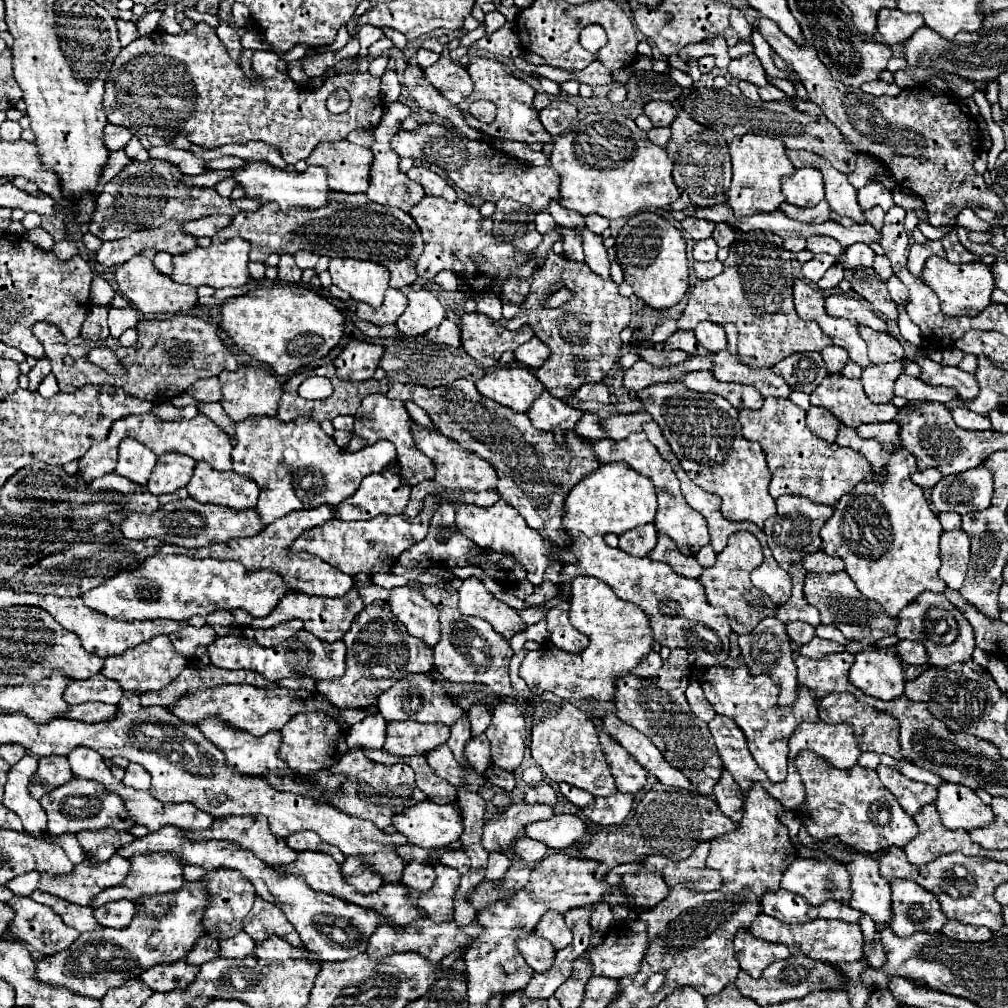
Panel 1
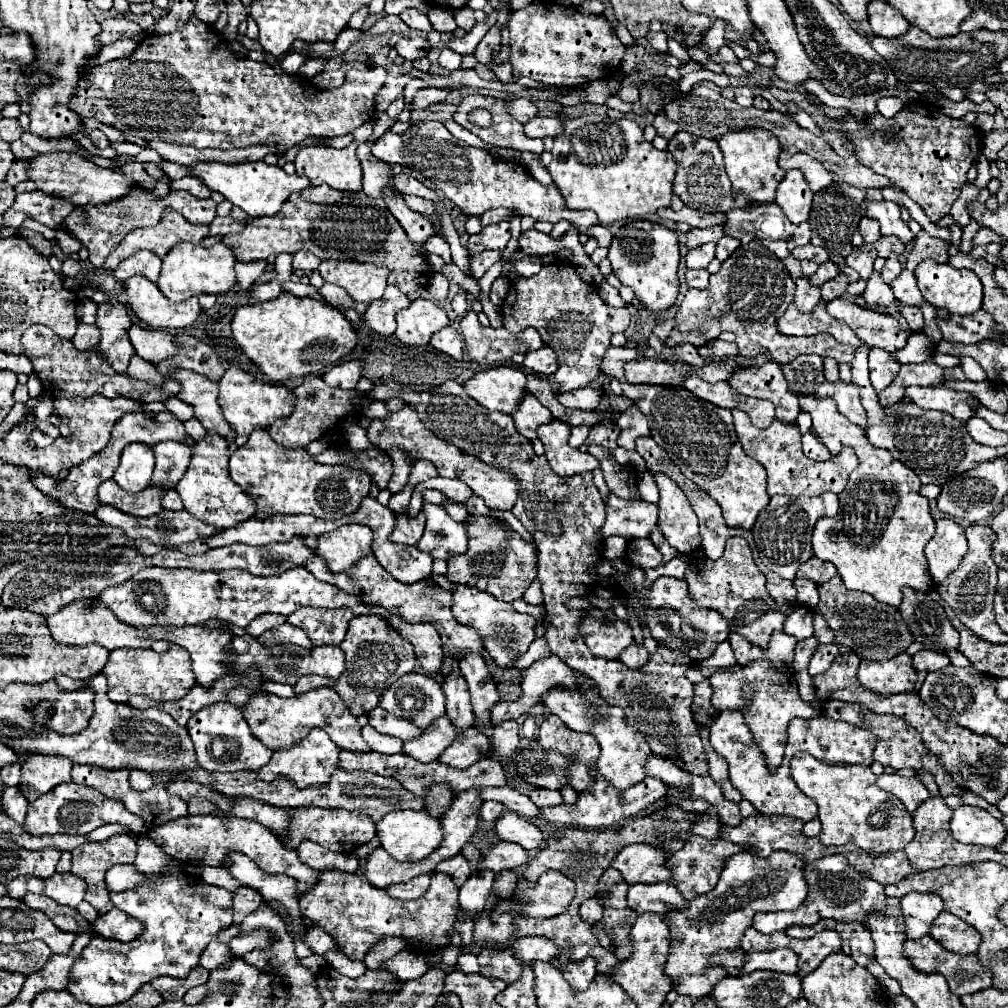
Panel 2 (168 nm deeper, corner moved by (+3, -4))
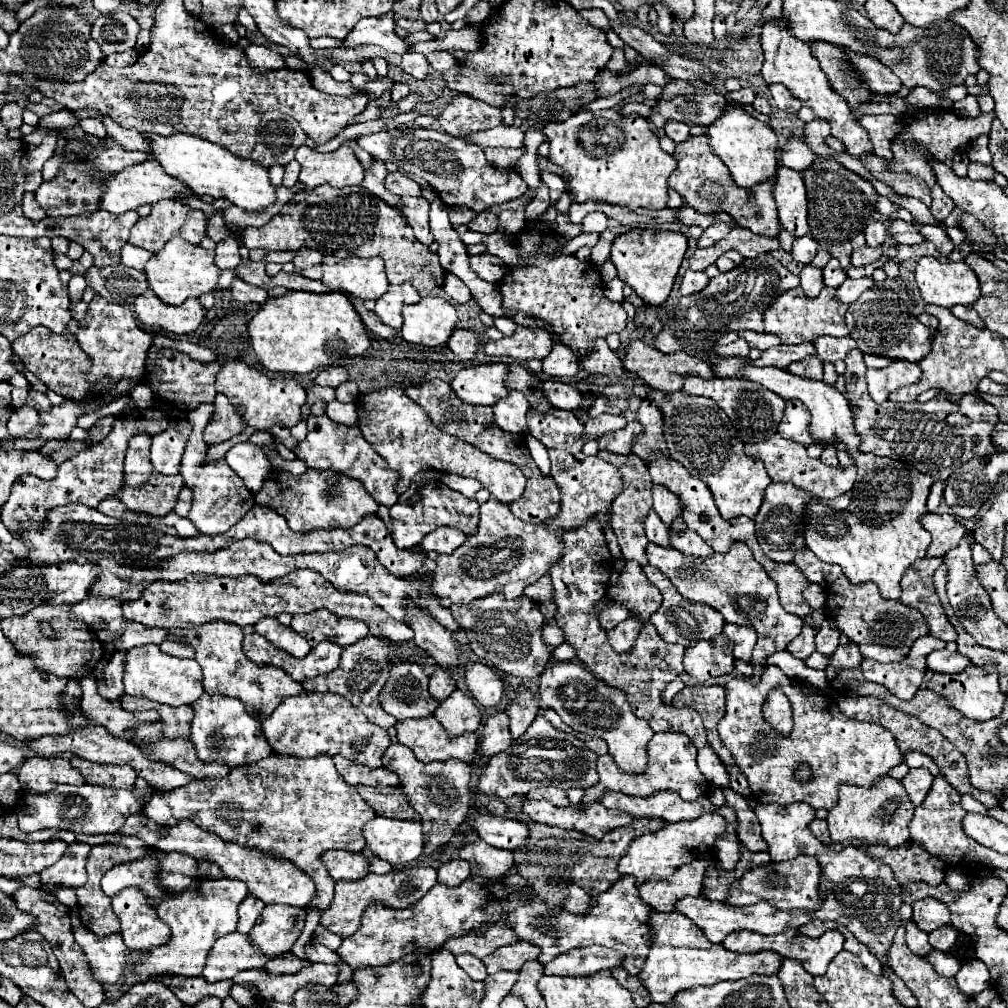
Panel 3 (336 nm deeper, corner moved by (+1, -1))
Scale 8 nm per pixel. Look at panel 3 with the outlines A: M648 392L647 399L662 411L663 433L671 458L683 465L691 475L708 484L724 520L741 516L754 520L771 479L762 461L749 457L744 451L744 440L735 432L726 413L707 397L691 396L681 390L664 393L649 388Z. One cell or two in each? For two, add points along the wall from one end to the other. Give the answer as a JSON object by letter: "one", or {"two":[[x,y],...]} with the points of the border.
{"A":"one"}

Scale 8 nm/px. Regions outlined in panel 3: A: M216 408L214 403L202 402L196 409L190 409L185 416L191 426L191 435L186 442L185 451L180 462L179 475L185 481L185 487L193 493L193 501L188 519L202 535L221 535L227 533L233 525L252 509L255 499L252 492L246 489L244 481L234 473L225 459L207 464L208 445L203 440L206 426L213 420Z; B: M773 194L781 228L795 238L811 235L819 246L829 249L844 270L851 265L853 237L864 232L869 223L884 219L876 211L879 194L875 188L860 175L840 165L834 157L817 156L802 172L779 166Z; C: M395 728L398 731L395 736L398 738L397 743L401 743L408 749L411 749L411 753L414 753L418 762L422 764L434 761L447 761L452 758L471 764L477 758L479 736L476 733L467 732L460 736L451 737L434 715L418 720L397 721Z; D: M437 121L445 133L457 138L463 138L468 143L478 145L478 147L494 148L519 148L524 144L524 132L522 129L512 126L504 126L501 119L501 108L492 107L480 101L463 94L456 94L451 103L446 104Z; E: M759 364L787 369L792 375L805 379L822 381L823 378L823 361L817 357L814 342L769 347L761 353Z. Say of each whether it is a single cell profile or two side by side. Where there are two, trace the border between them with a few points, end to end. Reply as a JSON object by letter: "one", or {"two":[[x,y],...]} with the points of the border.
{"A":"one","B":{"two":[[801,172],[802,184],[806,195],[809,233]]},"C":"one","D":{"two":[[503,124],[471,132],[463,138]]},"E":{"two":[[816,356],[811,355],[807,359],[795,361],[786,368]]}}

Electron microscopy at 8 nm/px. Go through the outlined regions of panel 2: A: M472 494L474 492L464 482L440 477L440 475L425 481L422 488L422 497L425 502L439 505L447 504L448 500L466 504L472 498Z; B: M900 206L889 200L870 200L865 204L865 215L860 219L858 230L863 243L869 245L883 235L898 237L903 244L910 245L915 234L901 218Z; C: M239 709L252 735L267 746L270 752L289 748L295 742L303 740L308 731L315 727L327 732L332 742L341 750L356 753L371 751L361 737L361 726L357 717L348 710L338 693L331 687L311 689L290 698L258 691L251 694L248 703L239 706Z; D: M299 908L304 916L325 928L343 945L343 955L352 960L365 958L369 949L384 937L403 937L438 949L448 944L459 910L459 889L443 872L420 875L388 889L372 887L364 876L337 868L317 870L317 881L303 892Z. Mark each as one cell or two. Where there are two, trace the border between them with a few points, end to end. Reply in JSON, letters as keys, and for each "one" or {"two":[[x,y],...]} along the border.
{"A":{"two":[[423,488],[438,489],[448,499]]},"B":{"two":[[865,215],[872,217],[876,221],[879,230],[883,234]]},"C":"one","D":{"two":[[431,875],[427,890],[417,898],[399,899],[390,895],[386,889]]}}

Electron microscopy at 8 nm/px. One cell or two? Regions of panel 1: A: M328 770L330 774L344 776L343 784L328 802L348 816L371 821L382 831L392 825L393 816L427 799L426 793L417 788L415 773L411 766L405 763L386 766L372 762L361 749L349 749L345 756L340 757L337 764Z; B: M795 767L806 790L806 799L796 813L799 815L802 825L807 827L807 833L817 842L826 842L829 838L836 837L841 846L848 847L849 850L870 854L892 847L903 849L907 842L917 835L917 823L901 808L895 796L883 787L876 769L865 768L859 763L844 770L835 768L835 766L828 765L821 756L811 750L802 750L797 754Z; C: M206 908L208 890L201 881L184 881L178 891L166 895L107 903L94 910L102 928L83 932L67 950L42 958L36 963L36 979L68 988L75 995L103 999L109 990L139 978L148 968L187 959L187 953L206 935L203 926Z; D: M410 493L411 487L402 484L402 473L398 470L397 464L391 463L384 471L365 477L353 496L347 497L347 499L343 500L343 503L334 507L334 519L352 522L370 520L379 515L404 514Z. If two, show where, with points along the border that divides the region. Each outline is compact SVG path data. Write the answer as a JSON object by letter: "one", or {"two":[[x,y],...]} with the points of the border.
{"A":"one","B":"one","C":{"two":[[133,901],[134,914],[126,927],[102,927]]},"D":"one"}

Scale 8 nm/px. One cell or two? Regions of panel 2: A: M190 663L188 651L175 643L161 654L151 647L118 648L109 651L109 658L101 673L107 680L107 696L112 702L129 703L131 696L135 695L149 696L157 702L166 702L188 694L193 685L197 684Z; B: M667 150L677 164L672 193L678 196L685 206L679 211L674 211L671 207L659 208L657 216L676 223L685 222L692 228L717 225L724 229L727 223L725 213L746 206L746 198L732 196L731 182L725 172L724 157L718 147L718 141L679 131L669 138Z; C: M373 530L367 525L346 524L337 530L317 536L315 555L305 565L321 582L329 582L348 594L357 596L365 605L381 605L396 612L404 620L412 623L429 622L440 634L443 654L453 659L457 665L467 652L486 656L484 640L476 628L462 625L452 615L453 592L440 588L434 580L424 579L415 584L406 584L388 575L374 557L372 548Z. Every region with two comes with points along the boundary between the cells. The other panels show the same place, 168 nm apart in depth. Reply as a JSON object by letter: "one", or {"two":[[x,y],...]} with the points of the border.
{"A":"one","B":{"two":[[685,206],[702,212],[724,213]]},"C":{"two":[[315,555],[318,555],[327,568],[335,573],[347,570],[362,558],[373,557]]}}

